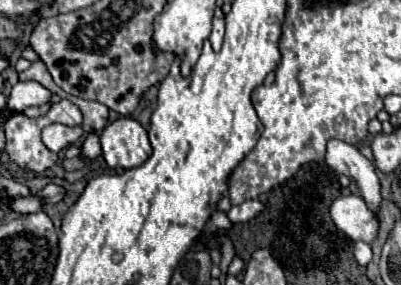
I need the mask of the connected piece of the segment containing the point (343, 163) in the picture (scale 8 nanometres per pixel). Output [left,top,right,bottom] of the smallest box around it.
[326,139,382,211]

